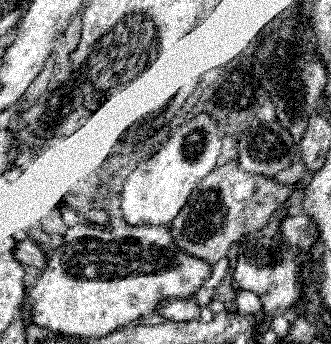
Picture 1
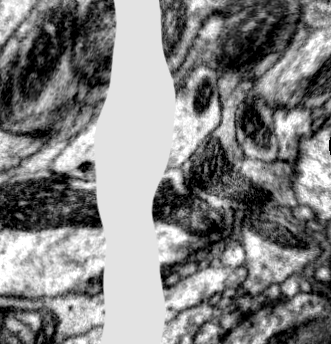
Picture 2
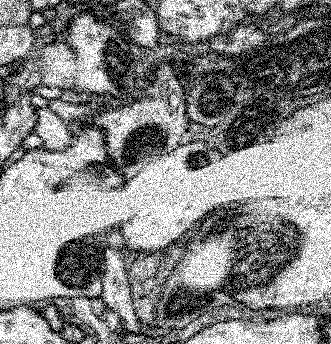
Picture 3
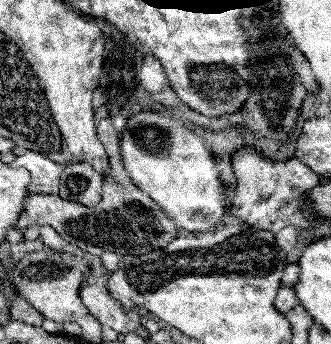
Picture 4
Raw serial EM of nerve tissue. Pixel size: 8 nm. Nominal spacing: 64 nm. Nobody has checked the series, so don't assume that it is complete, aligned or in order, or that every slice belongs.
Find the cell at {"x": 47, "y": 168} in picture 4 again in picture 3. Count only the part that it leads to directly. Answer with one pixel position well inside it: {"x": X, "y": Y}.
{"x": 235, "y": 42}

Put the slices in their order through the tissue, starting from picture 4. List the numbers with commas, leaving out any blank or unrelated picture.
4, 2, 1, 3

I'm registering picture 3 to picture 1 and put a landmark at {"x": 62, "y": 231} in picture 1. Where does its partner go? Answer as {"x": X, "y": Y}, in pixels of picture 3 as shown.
{"x": 101, "y": 301}

